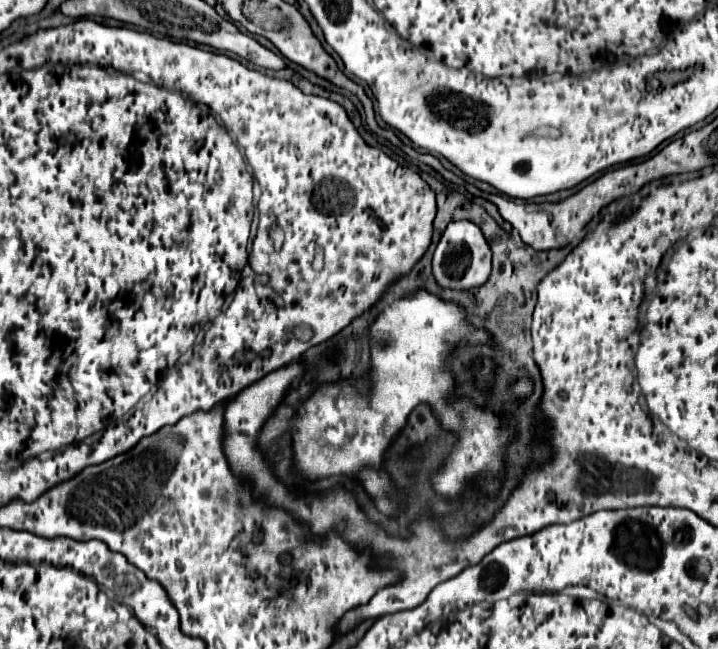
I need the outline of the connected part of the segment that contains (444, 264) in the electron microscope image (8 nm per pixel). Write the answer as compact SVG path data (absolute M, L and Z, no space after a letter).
M457 220L445 228L445 232L435 248L433 276L441 288L471 290L471 288L483 286L489 280L491 262L493 262L491 248L489 248L483 232L479 230L479 226L475 226L473 222L467 222L467 220Z

